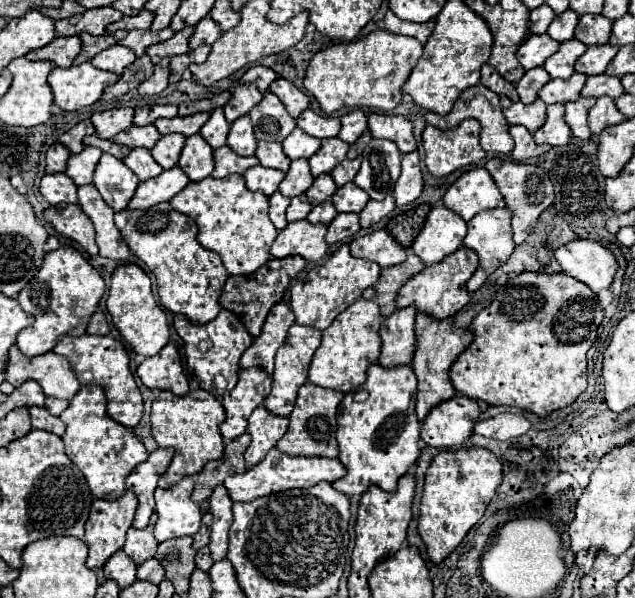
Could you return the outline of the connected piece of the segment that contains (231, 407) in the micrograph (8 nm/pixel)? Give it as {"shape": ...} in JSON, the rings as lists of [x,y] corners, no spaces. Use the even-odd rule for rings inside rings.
{"shape":[[[261,368],[239,370],[237,386],[223,394],[223,408],[227,418],[221,424],[221,436],[225,440],[233,440],[245,432],[251,412],[263,404],[263,400],[269,396],[269,390],[271,378]]]}

